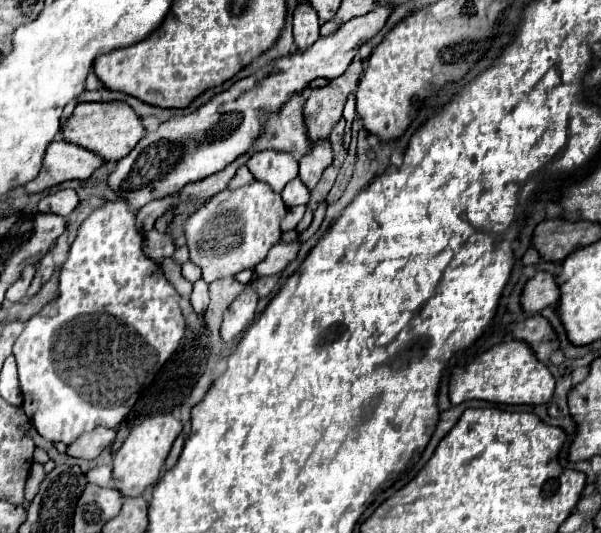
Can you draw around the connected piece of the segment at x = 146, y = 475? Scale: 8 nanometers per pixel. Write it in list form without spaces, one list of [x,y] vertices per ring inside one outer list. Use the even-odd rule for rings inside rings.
[[[173,415],[149,417],[141,421],[137,427],[133,427],[123,447],[115,453],[113,487],[121,491],[121,495],[125,497],[139,497],[149,485],[155,485],[161,475],[161,467],[169,455],[169,449],[179,433],[181,433],[181,423]]]

